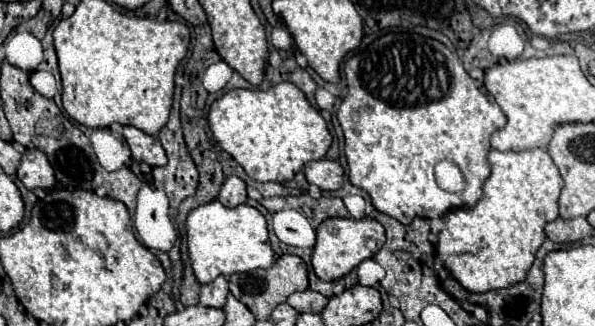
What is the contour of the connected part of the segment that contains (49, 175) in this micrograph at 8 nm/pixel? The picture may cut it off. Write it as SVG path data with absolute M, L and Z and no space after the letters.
M27 149L23 153L23 159L21 159L21 165L17 169L17 177L21 179L21 183L27 187L27 189L51 189L55 185L55 175L53 175L53 169L45 157L43 151L39 149Z

